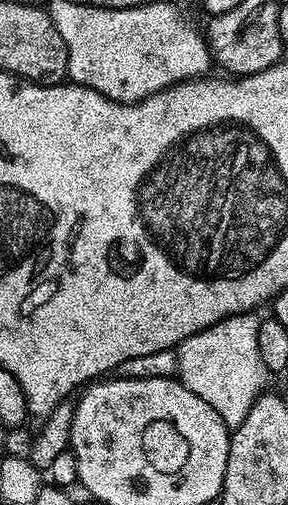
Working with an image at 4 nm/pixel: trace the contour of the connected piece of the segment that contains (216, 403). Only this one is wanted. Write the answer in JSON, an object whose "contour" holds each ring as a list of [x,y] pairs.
{"contour":[[[255,310],[227,316],[221,322],[185,338],[177,346],[179,383],[193,390],[197,398],[209,402],[209,406],[221,414],[221,422],[225,422],[229,430],[245,422],[245,414],[253,410],[253,402],[257,402],[257,398],[269,388],[269,373],[265,362],[261,362],[261,349],[257,346],[260,319],[260,313]]]}

